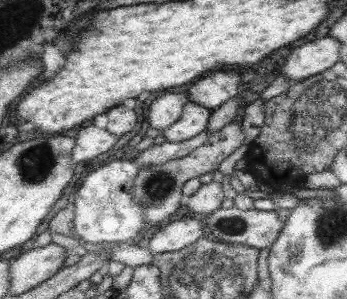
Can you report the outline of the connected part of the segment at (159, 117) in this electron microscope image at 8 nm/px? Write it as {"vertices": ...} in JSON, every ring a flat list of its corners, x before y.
{"vertices":[[185,90,157,96,149,108,150,127,155,130,171,127,181,118,187,102,189,102,189,96]]}

